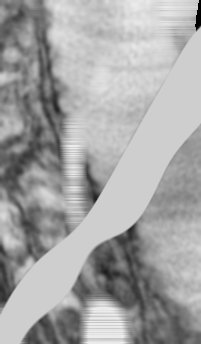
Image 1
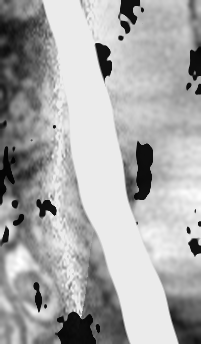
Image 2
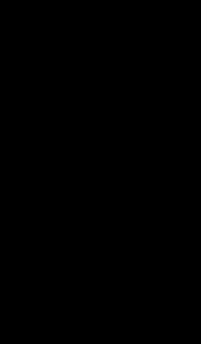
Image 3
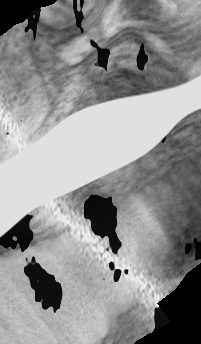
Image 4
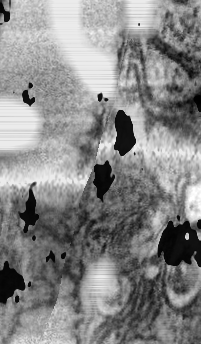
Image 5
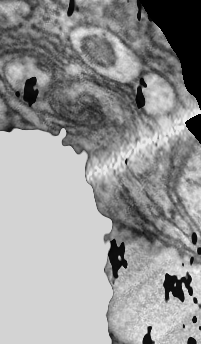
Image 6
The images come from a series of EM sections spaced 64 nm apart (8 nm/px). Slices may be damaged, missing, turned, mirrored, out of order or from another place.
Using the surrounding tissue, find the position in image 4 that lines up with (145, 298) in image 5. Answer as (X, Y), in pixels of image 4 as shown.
(181, 35)

